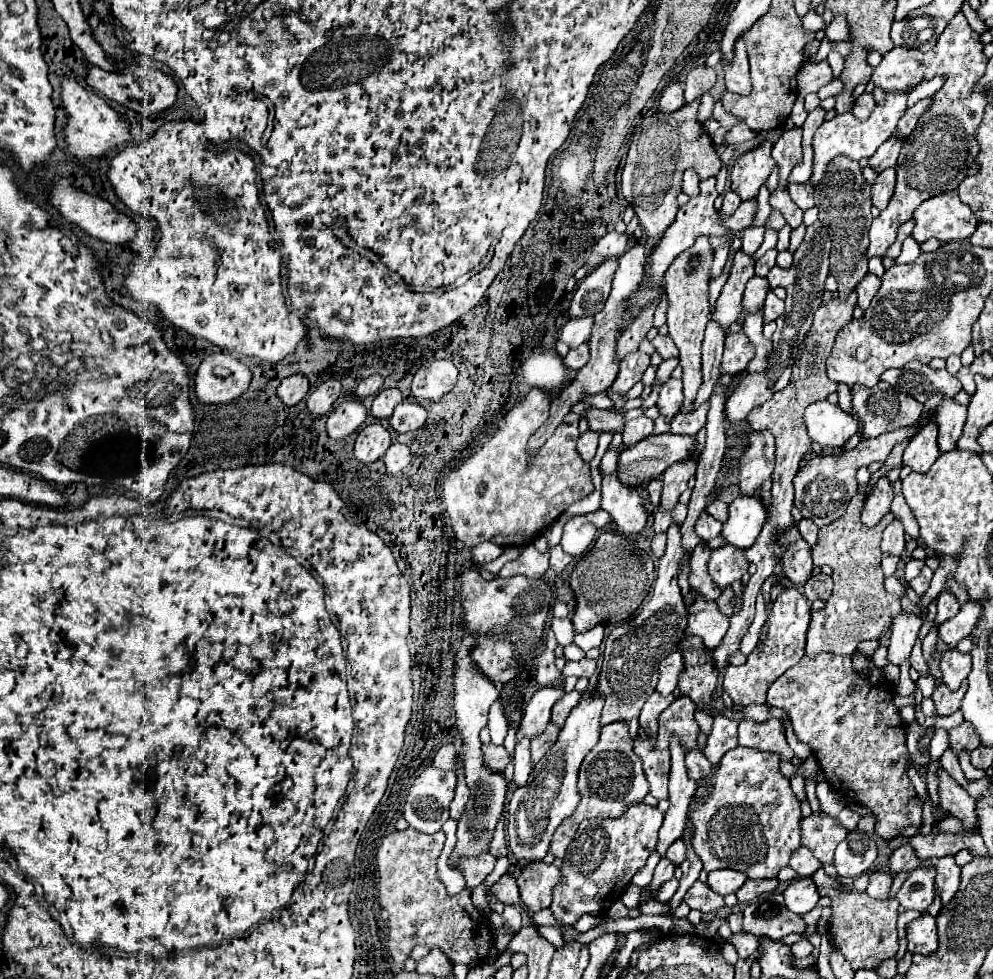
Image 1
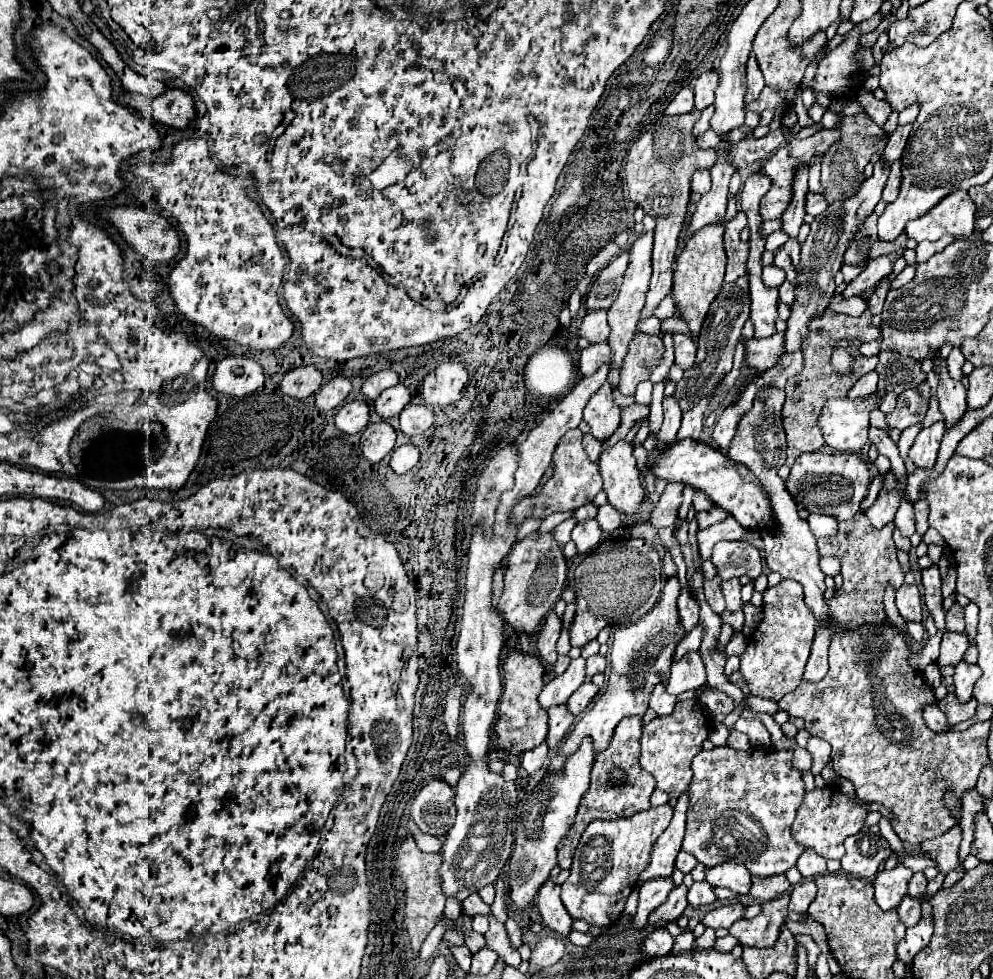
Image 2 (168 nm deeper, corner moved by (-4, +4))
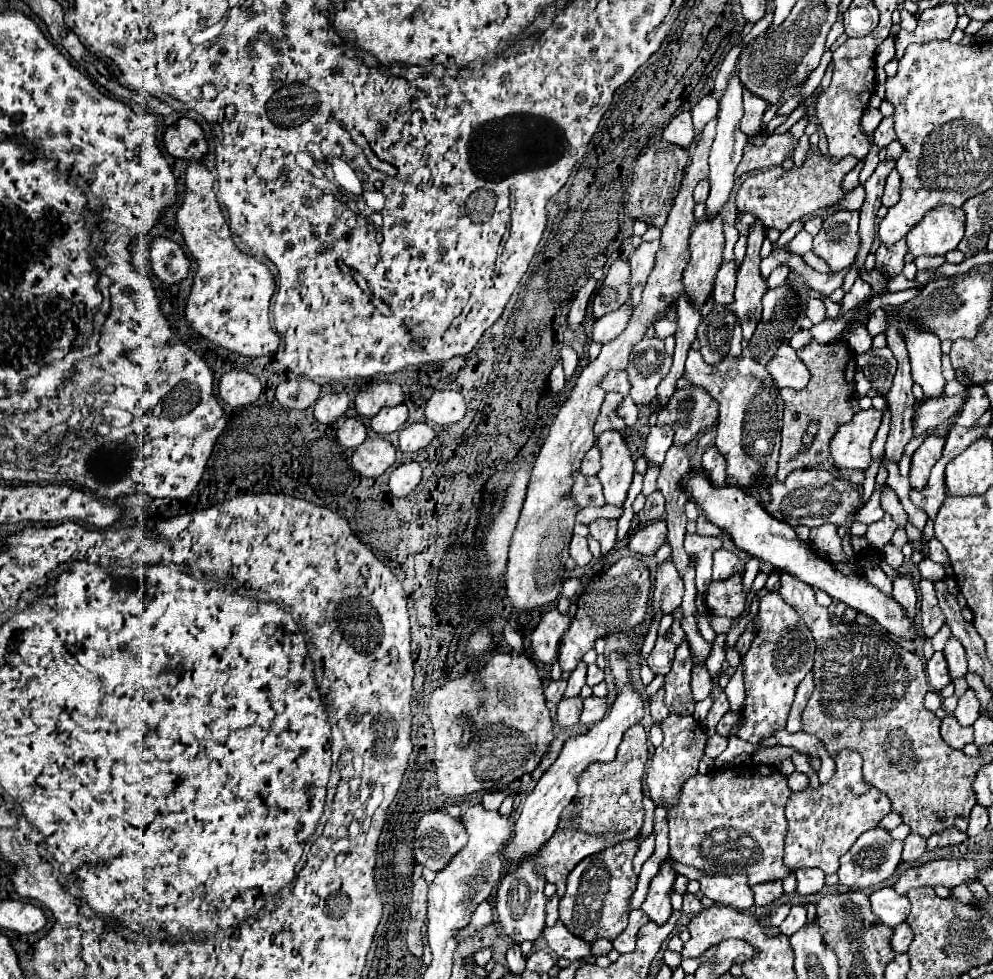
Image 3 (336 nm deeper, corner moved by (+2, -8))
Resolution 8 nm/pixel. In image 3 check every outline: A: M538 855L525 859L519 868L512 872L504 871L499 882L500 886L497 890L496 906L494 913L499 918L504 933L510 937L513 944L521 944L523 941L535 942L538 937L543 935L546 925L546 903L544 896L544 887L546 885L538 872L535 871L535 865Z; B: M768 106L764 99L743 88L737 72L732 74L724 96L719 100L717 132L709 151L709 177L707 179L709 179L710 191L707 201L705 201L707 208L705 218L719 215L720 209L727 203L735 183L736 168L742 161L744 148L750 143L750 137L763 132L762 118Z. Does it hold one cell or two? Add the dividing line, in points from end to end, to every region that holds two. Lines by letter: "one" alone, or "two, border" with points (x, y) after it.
A: one
B: two, border (743, 88), (742, 115), (739, 129), (748, 138)

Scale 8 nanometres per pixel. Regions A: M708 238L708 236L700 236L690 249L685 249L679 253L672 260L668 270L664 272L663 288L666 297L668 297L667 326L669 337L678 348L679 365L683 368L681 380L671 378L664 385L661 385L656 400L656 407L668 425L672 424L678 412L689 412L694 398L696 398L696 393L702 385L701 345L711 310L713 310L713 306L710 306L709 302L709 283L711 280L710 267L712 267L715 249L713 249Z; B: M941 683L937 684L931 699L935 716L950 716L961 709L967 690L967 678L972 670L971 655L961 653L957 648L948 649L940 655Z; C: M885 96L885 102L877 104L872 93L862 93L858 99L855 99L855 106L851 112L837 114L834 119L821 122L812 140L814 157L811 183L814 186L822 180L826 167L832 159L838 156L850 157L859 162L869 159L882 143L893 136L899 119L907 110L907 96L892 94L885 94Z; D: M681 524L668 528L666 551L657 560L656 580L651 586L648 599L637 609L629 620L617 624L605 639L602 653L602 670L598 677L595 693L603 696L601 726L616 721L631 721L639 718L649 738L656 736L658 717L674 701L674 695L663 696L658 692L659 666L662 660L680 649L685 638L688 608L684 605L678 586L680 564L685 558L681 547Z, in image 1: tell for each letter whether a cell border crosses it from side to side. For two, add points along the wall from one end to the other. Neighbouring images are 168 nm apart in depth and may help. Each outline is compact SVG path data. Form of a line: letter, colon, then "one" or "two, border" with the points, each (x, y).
A: two, border (681, 380), (683, 397), (681, 410)
B: two, border (966, 680), (957, 689), (951, 689), (941, 682)
C: two, border (877, 104), (866, 120), (859, 120), (851, 111)
D: two, border (656, 689), (645, 700), (640, 709), (639, 717)

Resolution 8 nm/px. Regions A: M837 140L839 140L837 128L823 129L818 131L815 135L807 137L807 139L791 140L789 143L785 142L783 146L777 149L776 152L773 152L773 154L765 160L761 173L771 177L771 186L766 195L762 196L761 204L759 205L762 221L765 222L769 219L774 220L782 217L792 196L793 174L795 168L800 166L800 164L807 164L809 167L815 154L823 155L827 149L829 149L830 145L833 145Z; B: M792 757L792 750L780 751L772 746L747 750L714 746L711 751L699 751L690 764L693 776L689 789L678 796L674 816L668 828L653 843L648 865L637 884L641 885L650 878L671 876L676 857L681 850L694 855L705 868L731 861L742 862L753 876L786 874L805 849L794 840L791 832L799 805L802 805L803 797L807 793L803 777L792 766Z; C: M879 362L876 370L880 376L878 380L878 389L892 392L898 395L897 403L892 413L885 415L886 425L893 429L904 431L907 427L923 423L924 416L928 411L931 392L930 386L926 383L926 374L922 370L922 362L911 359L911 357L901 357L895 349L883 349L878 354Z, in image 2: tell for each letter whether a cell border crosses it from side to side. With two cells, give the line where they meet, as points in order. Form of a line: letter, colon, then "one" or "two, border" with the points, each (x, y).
A: one
B: two, border (687, 792), (688, 808), (686, 810), (681, 849)
C: two, border (925, 382), (914, 388), (907, 388), (897, 394)

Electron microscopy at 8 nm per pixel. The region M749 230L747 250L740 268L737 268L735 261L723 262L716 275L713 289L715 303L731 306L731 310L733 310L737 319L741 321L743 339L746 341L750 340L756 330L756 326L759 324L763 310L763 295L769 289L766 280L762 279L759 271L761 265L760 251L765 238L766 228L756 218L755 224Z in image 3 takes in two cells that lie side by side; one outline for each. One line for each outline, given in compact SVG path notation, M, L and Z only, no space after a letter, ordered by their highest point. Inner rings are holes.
M756 218L755 224L747 235L747 250L737 272L735 298L731 310L741 321L743 339L748 341L756 330L762 316L763 295L768 291L766 280L759 271L761 265L760 251L765 238L766 228Z
M735 261L723 262L714 283L713 299L719 305L733 304L738 268Z

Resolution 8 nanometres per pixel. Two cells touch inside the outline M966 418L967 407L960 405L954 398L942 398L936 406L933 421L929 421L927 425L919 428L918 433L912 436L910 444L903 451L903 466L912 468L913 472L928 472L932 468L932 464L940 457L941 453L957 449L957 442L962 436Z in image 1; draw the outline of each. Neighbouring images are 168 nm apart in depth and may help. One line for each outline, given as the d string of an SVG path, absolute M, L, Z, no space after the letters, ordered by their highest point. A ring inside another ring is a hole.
M944 397L938 402L933 420L938 424L937 442L941 453L957 449L966 418L967 407L956 399Z
M934 420L919 428L903 451L903 466L912 468L913 472L928 472L941 455L937 435L938 424Z

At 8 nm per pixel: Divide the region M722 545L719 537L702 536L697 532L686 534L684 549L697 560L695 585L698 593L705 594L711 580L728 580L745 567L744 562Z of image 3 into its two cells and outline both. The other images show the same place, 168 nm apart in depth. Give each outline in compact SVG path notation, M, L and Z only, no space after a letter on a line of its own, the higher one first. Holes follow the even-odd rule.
M687 533L684 540L684 549L689 556L695 556L695 585L697 592L705 594L711 583L713 572L713 553L723 548L719 537L702 536L699 533Z
M717 549L713 553L713 572L711 580L728 580L731 575L734 575L739 570L745 567L742 562L734 553L728 549Z

